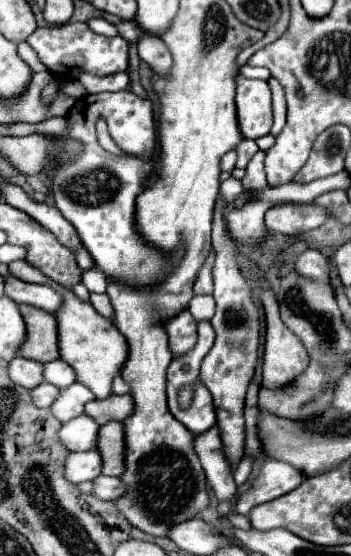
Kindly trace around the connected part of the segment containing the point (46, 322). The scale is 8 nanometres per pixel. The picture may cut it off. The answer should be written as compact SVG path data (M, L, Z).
M20 305L20 311L22 317L26 319L26 329L28 329L28 337L26 343L22 345L20 355L40 363L60 359L56 315L32 305Z

